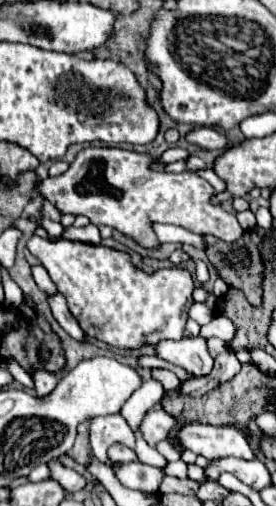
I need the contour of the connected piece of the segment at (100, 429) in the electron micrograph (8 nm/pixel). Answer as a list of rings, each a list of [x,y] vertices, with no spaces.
[[[121,414],[93,418],[89,422],[89,440],[93,456],[107,466],[119,466],[107,456],[109,444],[125,444],[127,448],[135,450],[135,434]]]

